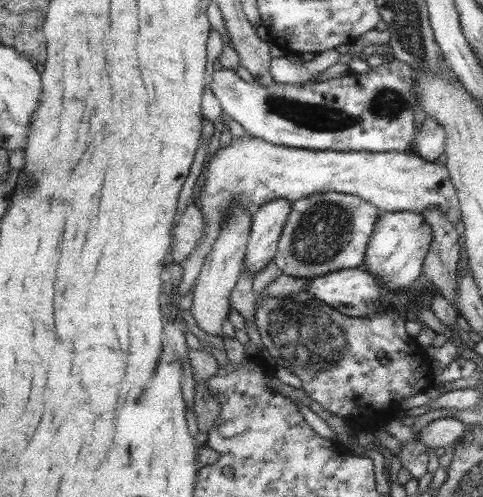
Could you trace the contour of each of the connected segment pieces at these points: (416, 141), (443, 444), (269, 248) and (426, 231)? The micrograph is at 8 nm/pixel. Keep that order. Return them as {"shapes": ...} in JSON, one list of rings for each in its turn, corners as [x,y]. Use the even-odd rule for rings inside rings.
{"shapes":[[[[426,116],[423,121],[411,141],[411,148],[425,161],[434,162],[444,152],[445,132],[435,119]]],[[[453,417],[432,420],[421,429],[421,440],[427,448],[446,448],[463,436],[466,425]]],[[[285,198],[269,201],[253,211],[251,236],[244,256],[244,270],[249,278],[261,272],[275,256],[277,240],[290,212],[292,204]]],[[[380,211],[379,220],[369,237],[365,262],[361,268],[373,274],[373,278],[379,279],[381,286],[387,286],[389,290],[407,288],[423,273],[424,258],[432,240],[433,230],[421,214],[413,211]]]]}

